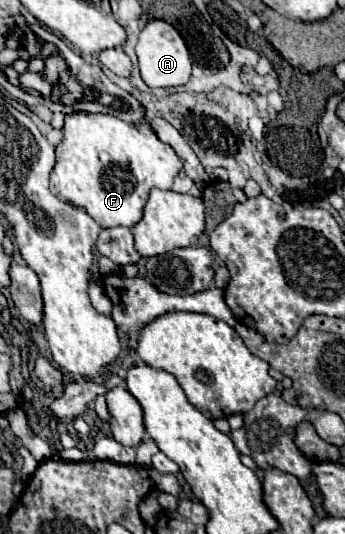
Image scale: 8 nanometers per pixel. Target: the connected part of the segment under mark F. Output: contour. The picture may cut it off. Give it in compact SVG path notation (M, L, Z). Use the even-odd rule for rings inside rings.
M67 114L63 140L55 152L57 164L51 172L51 192L83 208L101 228L135 226L143 216L149 190L171 190L173 178L183 168L175 150L161 142L151 128L127 124L109 114Z

